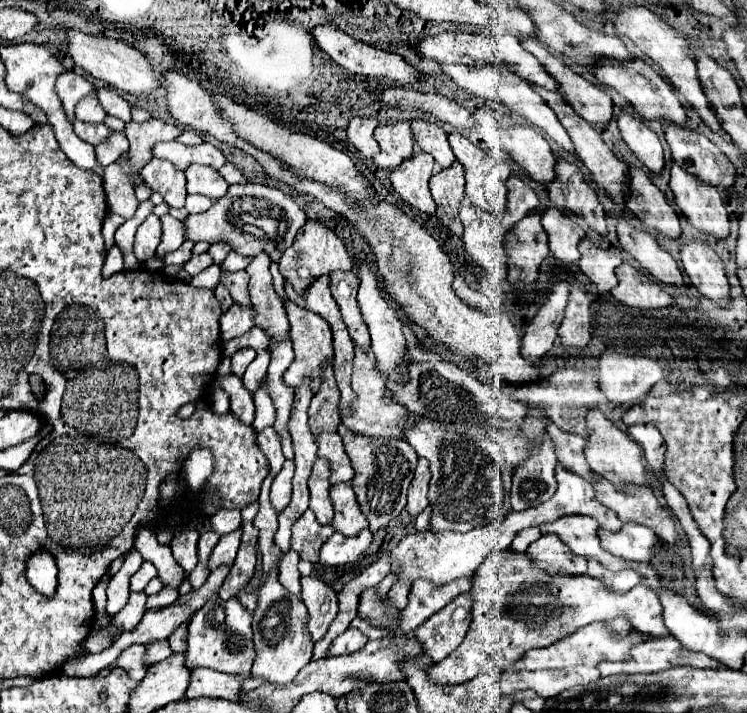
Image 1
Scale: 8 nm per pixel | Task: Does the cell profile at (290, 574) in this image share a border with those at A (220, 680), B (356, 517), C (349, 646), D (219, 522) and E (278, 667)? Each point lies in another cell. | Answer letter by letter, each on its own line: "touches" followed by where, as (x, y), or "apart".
A: apart
B: apart
C: apart
D: apart
E: touches (283, 586)

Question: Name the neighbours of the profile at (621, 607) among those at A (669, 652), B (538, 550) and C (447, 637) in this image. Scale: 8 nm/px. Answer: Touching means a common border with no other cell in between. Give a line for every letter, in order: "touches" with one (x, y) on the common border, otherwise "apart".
A: touches (656, 637)
B: touches (548, 572)
C: touches (464, 635)

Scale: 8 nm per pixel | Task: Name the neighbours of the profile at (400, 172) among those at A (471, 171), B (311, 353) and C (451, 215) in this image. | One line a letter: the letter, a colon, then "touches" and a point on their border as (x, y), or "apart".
A: apart
B: apart
C: touches (431, 194)

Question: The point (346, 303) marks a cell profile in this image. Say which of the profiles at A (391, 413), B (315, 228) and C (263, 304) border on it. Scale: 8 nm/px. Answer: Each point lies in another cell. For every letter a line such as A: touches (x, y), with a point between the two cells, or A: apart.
A: touches (361, 346)
B: touches (341, 270)
C: apart

